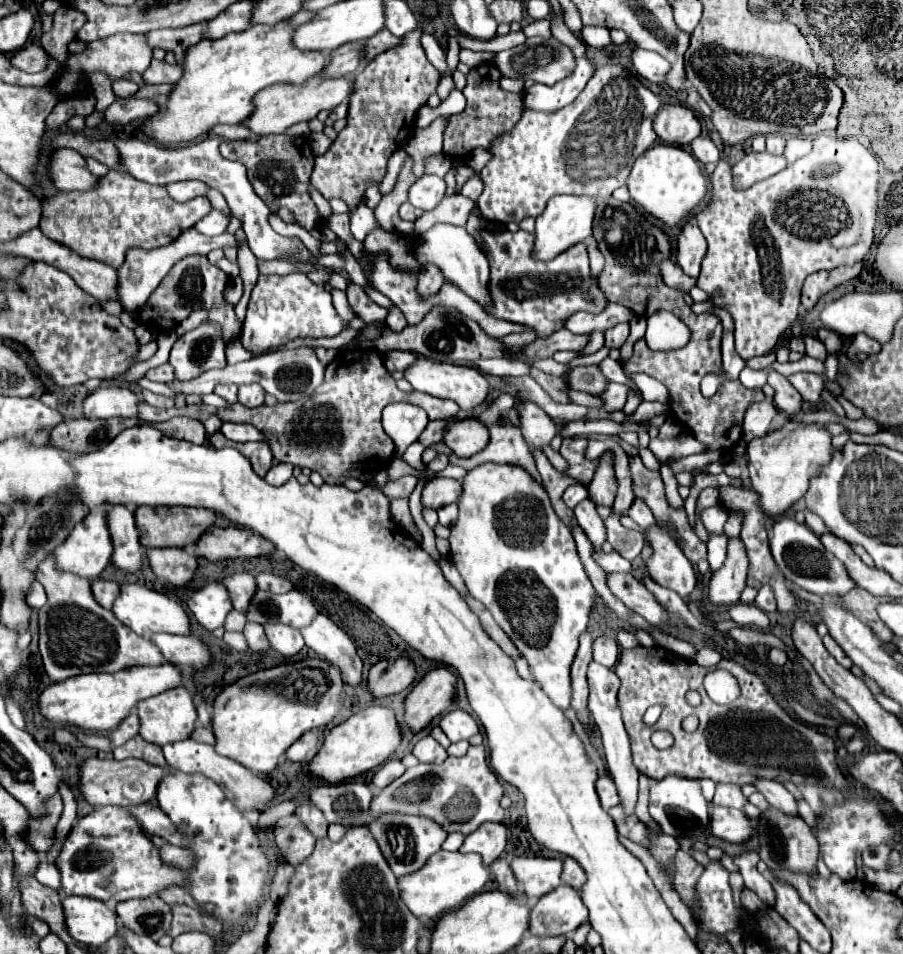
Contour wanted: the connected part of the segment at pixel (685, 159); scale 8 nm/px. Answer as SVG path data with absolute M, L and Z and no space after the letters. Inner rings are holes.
M665 143L647 149L647 153L643 153L635 161L633 171L627 179L631 199L667 225L677 225L685 221L705 197L707 185L709 181L703 173L701 163L689 151Z

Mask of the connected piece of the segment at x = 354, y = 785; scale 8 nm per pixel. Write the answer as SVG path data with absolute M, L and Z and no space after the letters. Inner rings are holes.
M363 781L321 785L311 793L311 801L323 811L327 823L361 827L371 821L371 789Z

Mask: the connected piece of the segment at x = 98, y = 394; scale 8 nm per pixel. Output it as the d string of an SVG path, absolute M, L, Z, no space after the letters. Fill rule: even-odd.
M99 387L85 399L85 417L111 419L111 417L137 417L141 399L127 387Z

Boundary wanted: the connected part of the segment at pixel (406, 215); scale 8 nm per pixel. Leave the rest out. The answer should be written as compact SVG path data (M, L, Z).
M403 203L401 209L399 209L399 215L401 215L401 219L405 219L405 221L415 221L415 219L419 219L419 217L423 215L423 211L417 209L417 207L413 207L411 203Z

